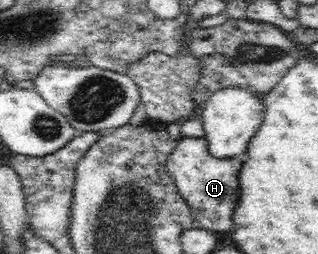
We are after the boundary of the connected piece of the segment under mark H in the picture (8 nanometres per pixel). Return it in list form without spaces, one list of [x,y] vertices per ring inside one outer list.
[[[181,137],[166,160],[168,173],[173,177],[177,190],[187,201],[196,225],[203,229],[230,231],[233,228],[233,209],[240,192],[239,173],[243,162],[237,158],[213,158],[209,154],[205,137]]]

